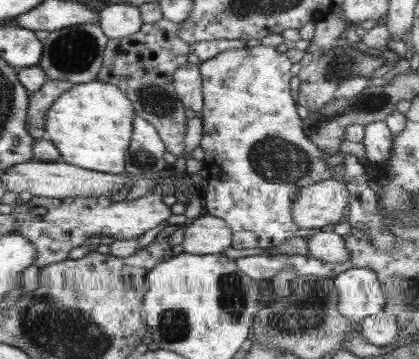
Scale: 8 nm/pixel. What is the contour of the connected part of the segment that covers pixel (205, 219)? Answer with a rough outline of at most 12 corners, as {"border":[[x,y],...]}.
{"border":[[208,213],[182,232],[188,254],[218,254],[232,237],[226,223]]}

